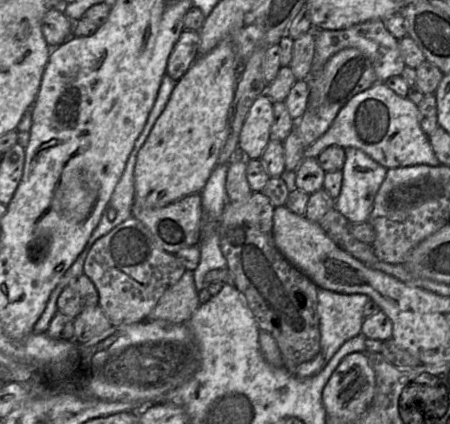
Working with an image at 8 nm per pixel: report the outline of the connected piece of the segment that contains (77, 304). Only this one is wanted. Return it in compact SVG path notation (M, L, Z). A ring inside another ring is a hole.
M82 274L72 280L59 295L57 312L74 319L87 307L98 305L98 301L96 287L85 274Z

